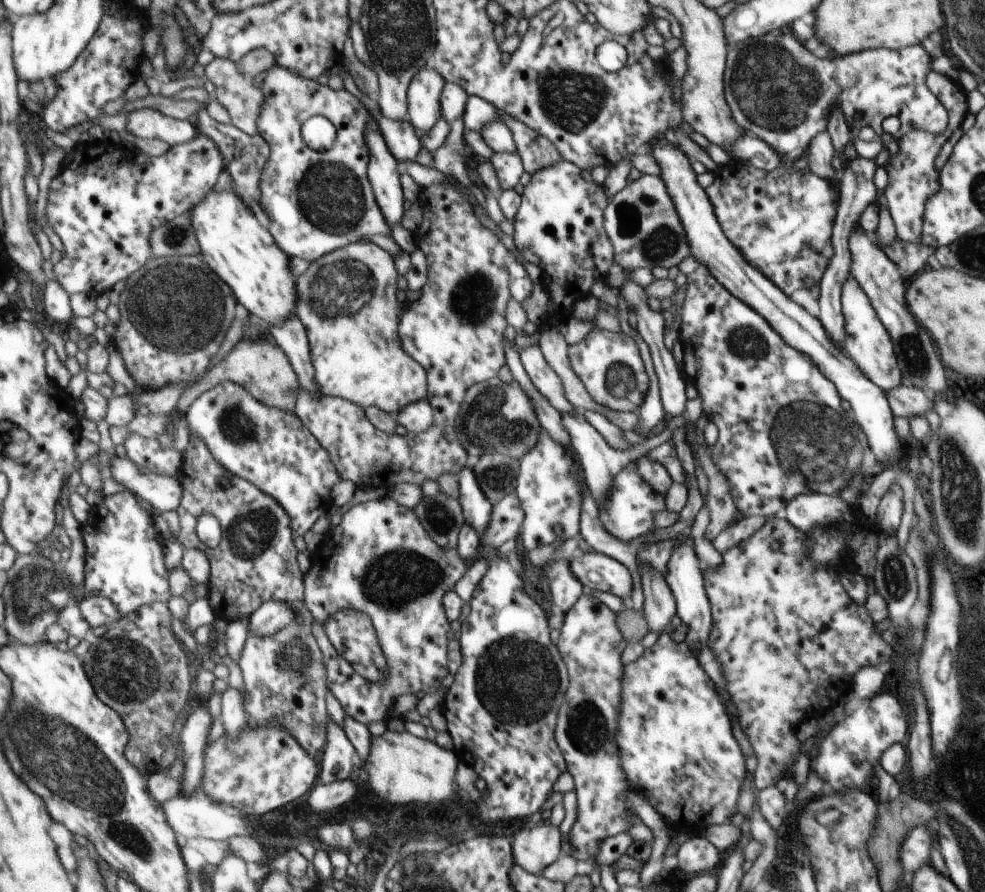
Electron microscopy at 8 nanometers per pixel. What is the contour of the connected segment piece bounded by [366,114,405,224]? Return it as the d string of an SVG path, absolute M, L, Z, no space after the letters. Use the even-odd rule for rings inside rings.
M371 114L371 118L366 138L371 149L371 162L368 166L369 180L372 180L372 187L376 193L377 202L380 204L388 223L397 224L397 222L401 222L401 218L405 214L405 196L403 196L403 186L401 186L401 180L399 180L399 176L402 173L401 162L388 147L378 120L373 117L373 114Z

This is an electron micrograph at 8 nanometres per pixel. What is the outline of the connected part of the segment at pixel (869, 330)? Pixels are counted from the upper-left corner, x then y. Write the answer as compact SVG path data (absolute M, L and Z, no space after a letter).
M851 274L845 277L841 283L840 309L844 318L844 343L842 348L845 356L849 356L857 364L857 368L874 385L885 390L885 392L894 386L903 384L888 332L877 318L869 299Z

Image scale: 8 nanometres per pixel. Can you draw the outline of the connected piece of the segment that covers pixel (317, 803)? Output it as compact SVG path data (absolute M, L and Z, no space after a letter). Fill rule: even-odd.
M350 778L332 783L321 783L310 793L311 806L317 812L327 812L343 806L357 794L357 784Z

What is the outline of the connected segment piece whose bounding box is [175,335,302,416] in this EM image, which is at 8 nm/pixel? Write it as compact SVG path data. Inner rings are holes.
M260 335L257 341L241 338L227 354L227 358L223 362L215 364L213 368L203 373L200 380L183 390L183 396L179 398L179 404L177 404L175 410L185 413L195 399L212 389L215 385L225 381L233 381L244 385L263 404L284 409L288 413L293 413L297 416L298 395L302 390L300 377L280 345L275 344L275 340L267 341L264 335Z

